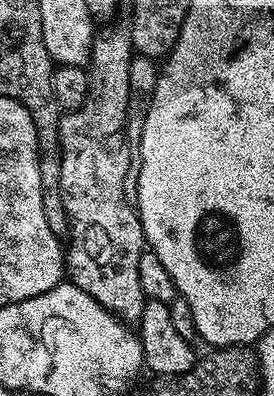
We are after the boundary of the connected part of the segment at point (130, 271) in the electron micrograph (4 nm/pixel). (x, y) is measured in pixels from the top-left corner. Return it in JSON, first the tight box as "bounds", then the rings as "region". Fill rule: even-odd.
{"bounds":[59,27,147,322],"region":[[[128,27],[109,28],[106,32],[98,31],[93,38],[93,50],[91,53],[91,83],[89,85],[89,97],[85,99],[85,105],[74,112],[65,112],[61,118],[59,126],[59,142],[61,143],[61,183],[59,185],[59,193],[61,192],[61,204],[65,207],[65,216],[69,219],[69,244],[67,240],[67,251],[65,252],[65,266],[67,269],[68,279],[75,285],[83,289],[87,294],[91,294],[91,298],[95,298],[95,302],[99,302],[108,312],[112,312],[118,320],[122,322],[140,321],[141,311],[146,302],[146,296],[139,286],[139,258],[147,250],[145,235],[141,226],[141,219],[137,217],[137,209],[125,197],[125,179],[130,179],[131,164],[129,168],[129,144],[125,141],[125,119],[128,121],[131,116],[131,93],[129,91],[129,64],[135,55],[134,49],[131,47]]]}

